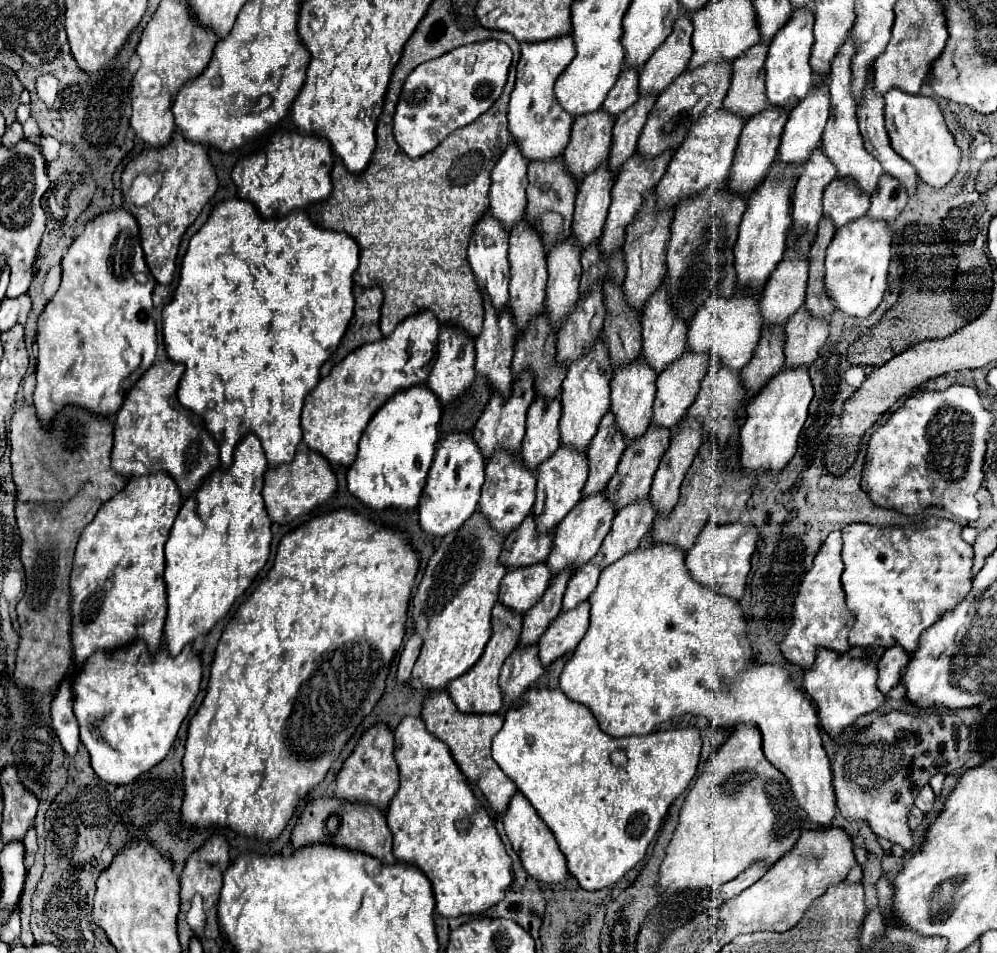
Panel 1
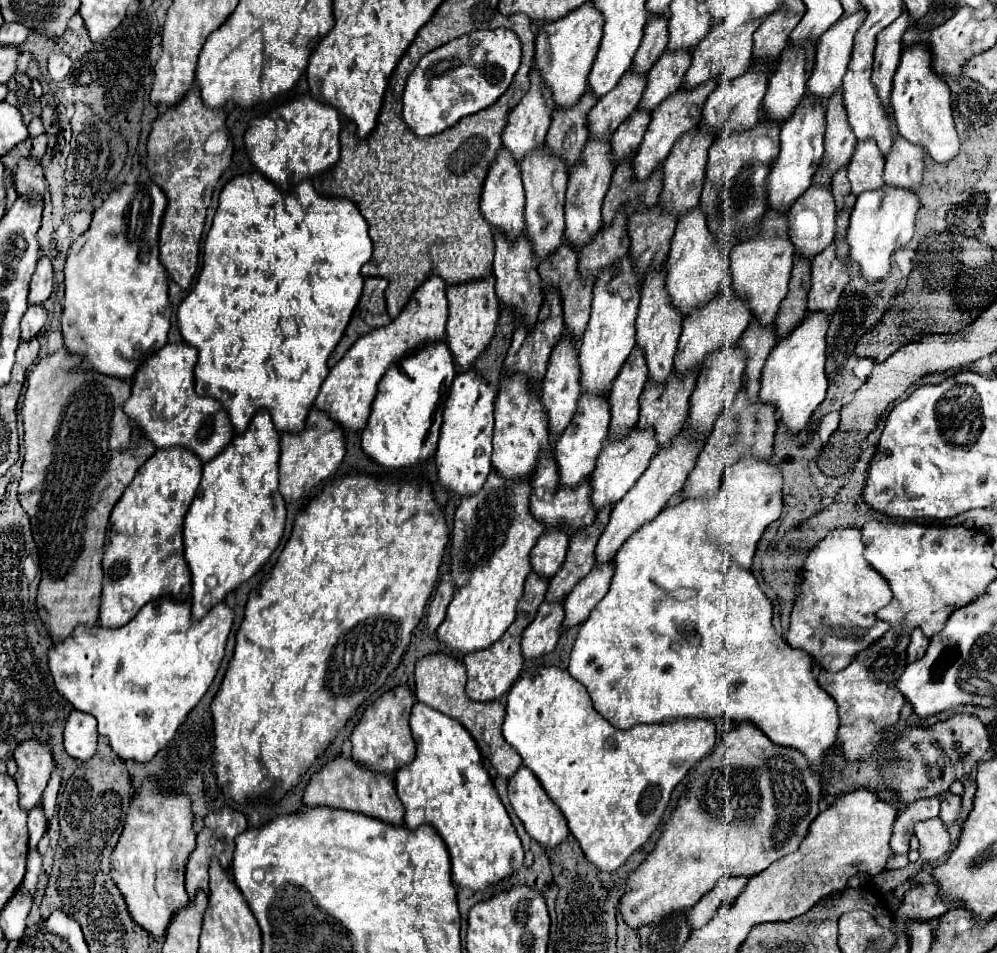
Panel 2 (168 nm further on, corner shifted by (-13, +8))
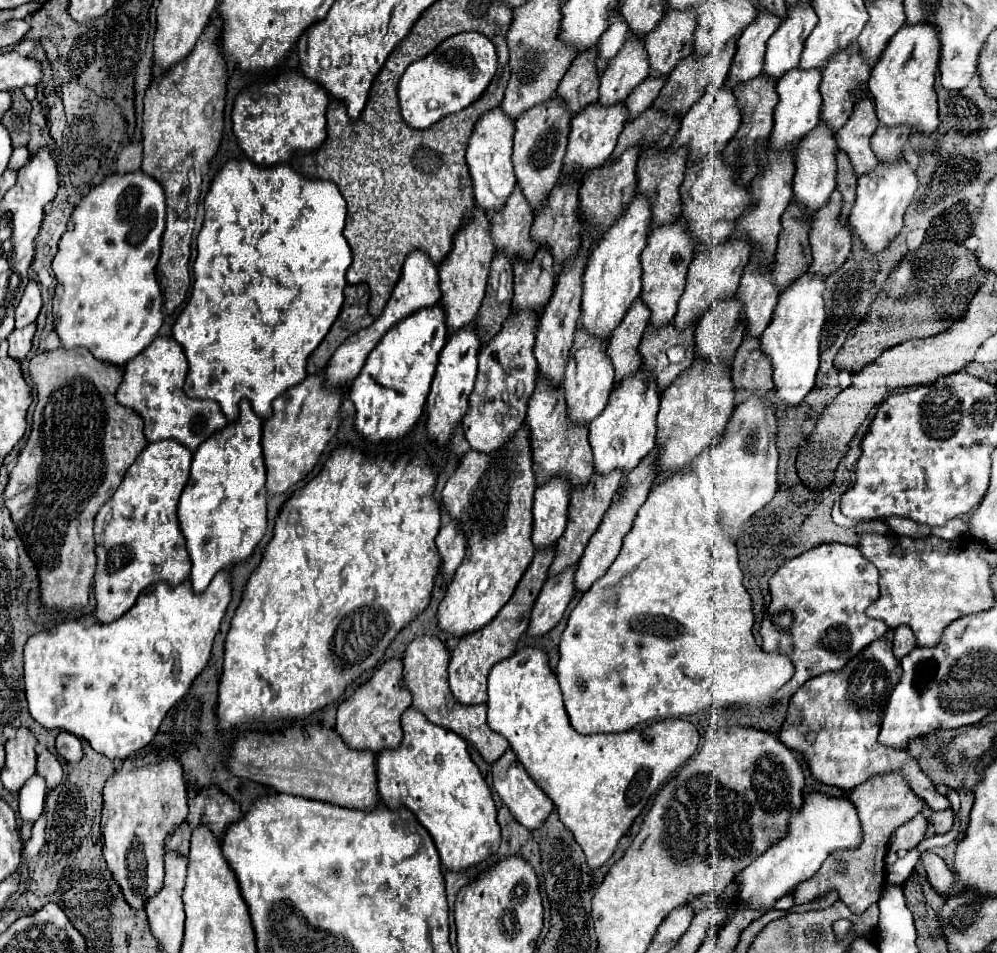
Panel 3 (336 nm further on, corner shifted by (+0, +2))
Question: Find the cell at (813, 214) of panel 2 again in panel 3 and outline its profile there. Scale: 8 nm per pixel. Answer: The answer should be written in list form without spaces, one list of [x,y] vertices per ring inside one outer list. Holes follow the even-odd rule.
[[[822,122],[806,136],[806,142],[802,142],[802,146],[798,146],[796,150],[796,172],[794,172],[794,182],[792,182],[792,192],[794,192],[794,202],[806,212],[806,214],[814,214],[816,210],[820,210],[830,194],[834,192],[834,154],[836,154],[836,142],[834,142],[834,134],[826,134],[826,130],[822,130]]]

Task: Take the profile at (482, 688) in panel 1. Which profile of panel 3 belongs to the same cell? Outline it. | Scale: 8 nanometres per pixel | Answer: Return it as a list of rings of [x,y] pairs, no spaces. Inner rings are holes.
[[[550,550],[550,554],[536,554],[534,560],[530,562],[530,566],[526,568],[522,580],[518,582],[512,598],[498,612],[498,616],[488,626],[484,626],[484,630],[478,630],[472,636],[462,638],[458,642],[458,646],[454,648],[448,672],[450,672],[450,690],[460,704],[484,704],[486,702],[488,674],[498,662],[502,662],[504,658],[510,658],[510,654],[514,654],[520,636],[526,632],[528,616],[534,606],[534,600],[540,594],[544,580],[546,580],[546,566],[550,566],[550,558],[554,558],[554,550]]]

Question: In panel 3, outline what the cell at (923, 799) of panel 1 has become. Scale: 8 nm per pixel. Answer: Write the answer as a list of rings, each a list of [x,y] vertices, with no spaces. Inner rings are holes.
[[[948,808],[948,810],[932,810],[930,812],[930,818],[928,818],[928,824],[934,828],[936,834],[944,834],[944,832],[950,832],[952,830],[952,824],[954,824],[954,812]]]

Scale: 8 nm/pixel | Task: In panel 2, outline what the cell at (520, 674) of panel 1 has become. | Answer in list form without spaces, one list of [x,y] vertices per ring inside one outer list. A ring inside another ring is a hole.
[[[561,600],[559,604],[547,604],[543,602],[539,606],[539,612],[535,616],[535,620],[527,626],[527,630],[523,632],[523,642],[521,642],[521,650],[525,658],[539,658],[543,654],[549,654],[561,634],[561,624],[565,618],[565,608],[563,608]]]

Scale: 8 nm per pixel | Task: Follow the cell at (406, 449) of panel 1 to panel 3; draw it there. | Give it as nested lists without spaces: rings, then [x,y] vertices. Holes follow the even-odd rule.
[[[436,304],[390,328],[386,338],[370,352],[362,374],[350,388],[350,400],[356,406],[354,428],[368,444],[400,440],[420,422],[446,338],[442,308]]]

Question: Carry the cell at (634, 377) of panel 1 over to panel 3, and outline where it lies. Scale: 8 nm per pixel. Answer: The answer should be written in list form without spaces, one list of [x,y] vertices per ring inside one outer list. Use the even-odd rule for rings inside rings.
[[[678,222],[650,232],[648,244],[644,252],[640,254],[640,262],[642,262],[642,296],[640,298],[650,308],[650,320],[648,320],[650,326],[662,328],[672,322],[676,314],[678,298],[682,296],[682,290],[684,290],[692,256],[694,252],[690,250],[690,242],[686,242],[686,234],[678,230]]]

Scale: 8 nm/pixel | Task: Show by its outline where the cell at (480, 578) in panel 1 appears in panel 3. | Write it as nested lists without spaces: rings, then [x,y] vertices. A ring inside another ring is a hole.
[[[524,424],[524,428],[518,430],[516,440],[498,454],[486,456],[474,450],[466,452],[458,470],[442,490],[442,506],[462,528],[466,538],[466,556],[436,612],[438,628],[442,632],[464,638],[482,630],[510,600],[518,580],[534,558],[534,546],[530,546],[534,474],[528,436],[530,432]]]

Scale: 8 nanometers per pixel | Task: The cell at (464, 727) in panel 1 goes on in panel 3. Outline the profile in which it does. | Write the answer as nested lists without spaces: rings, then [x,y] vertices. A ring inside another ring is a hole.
[[[422,636],[408,644],[402,664],[404,664],[404,682],[412,694],[412,708],[422,712],[432,724],[444,726],[444,728],[456,732],[458,736],[462,736],[468,744],[472,744],[482,754],[482,758],[488,764],[494,764],[508,750],[506,738],[494,734],[488,728],[486,704],[476,704],[476,706],[464,706],[458,702],[452,704],[454,696],[448,688],[448,660],[450,660],[450,654],[448,654],[444,642],[440,642],[438,638]]]

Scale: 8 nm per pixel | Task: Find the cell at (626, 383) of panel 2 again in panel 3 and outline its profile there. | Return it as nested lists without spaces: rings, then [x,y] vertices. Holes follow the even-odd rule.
[[[636,300],[630,308],[630,314],[626,314],[626,318],[622,320],[622,326],[614,330],[614,338],[610,338],[606,352],[616,372],[614,388],[618,388],[626,376],[636,374],[638,366],[642,364],[642,358],[638,358],[638,344],[646,330],[648,314],[650,310],[646,310],[646,306]]]

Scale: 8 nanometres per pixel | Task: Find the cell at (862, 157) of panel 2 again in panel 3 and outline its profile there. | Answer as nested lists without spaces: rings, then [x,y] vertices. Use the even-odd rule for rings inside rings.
[[[862,102],[862,106],[854,106],[854,112],[848,118],[846,126],[842,126],[842,130],[834,134],[838,150],[848,154],[858,178],[870,174],[870,170],[874,170],[878,164],[874,152],[870,150],[870,138],[876,128],[878,118],[874,112],[874,104]]]

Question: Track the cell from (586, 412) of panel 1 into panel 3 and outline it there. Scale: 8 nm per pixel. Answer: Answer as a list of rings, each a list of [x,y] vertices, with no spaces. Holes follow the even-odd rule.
[[[636,196],[624,216],[602,236],[598,246],[592,248],[588,262],[584,266],[582,276],[582,314],[580,314],[580,328],[596,336],[602,342],[608,342],[612,332],[624,320],[628,308],[640,296],[640,252],[646,246],[648,238],[648,224],[650,224],[650,210],[648,202],[642,196]]]

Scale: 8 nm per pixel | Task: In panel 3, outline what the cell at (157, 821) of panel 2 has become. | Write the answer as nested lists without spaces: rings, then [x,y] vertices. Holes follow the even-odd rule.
[[[146,754],[138,760],[124,760],[120,772],[114,772],[104,786],[104,812],[102,812],[102,836],[104,836],[104,860],[114,882],[120,886],[126,902],[132,910],[142,910],[146,902],[162,890],[164,880],[164,844],[166,838],[186,822],[188,794],[182,778],[180,762],[170,762],[166,754]]]

